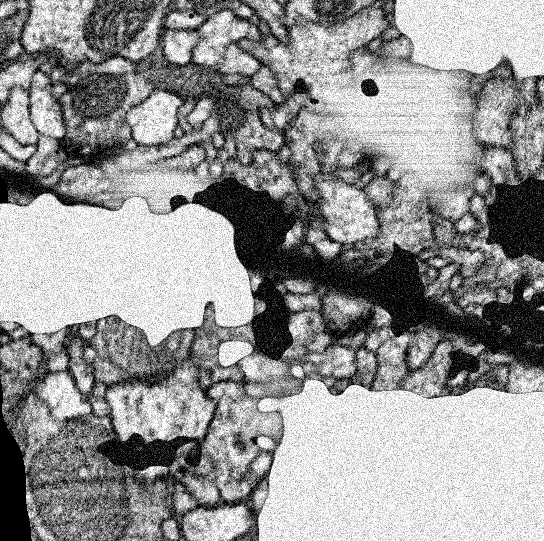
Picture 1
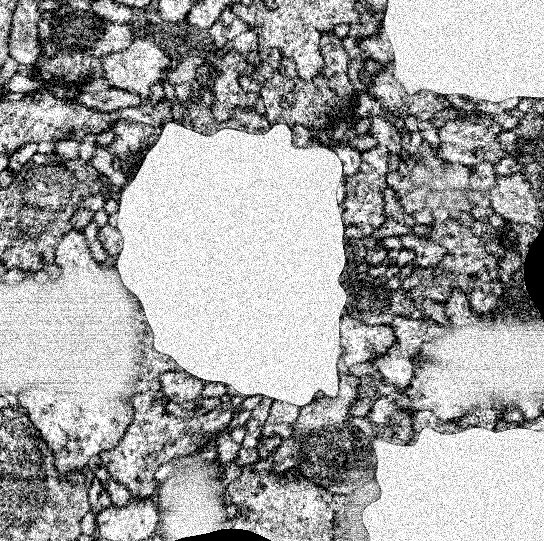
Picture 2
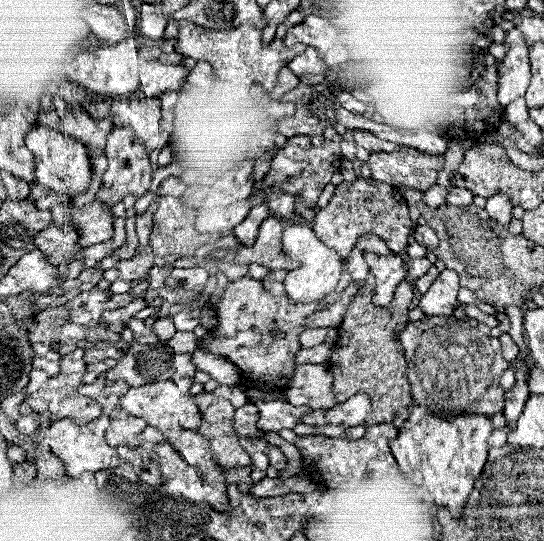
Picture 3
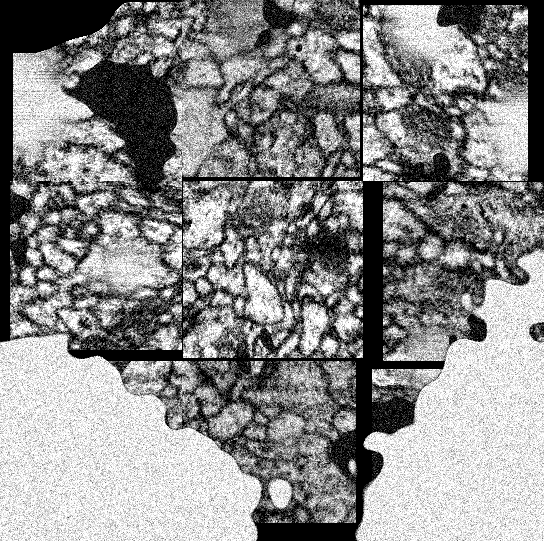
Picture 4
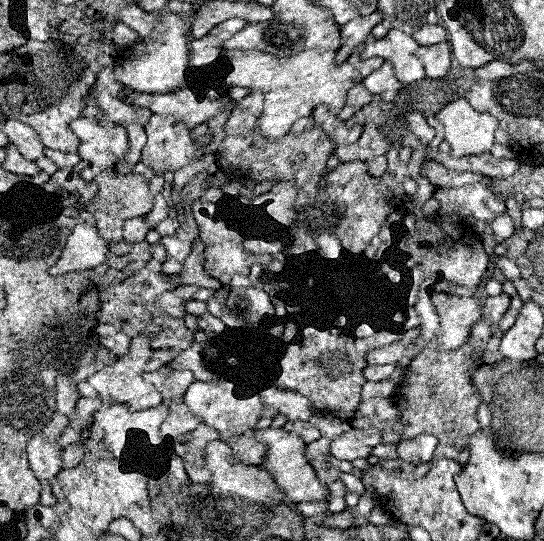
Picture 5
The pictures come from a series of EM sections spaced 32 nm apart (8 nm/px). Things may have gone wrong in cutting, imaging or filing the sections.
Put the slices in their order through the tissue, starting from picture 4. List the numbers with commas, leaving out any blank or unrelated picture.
4, 2, 5, 1, 3

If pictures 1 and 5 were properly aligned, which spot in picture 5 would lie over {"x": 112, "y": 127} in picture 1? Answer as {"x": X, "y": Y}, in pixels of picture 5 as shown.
{"x": 512, "y": 130}

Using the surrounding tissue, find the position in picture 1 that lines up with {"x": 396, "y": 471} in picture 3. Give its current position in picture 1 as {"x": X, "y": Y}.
{"x": 208, "y": 436}

